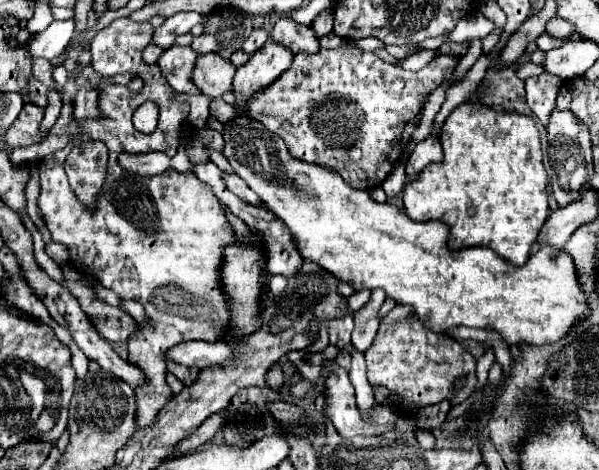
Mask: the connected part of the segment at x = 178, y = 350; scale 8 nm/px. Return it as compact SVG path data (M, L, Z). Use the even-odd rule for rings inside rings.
M192 340L192 342L182 342L172 346L166 352L168 360L176 360L184 366L196 366L196 368L206 368L206 366L224 366L234 360L230 344L218 340L218 342L204 342L204 340Z

